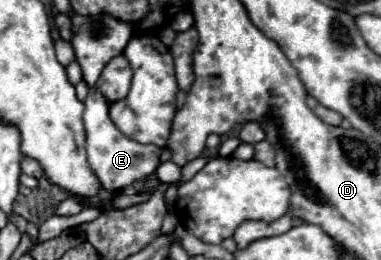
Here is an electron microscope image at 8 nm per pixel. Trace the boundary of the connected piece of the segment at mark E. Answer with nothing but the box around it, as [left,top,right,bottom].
[83,54,161,194]

